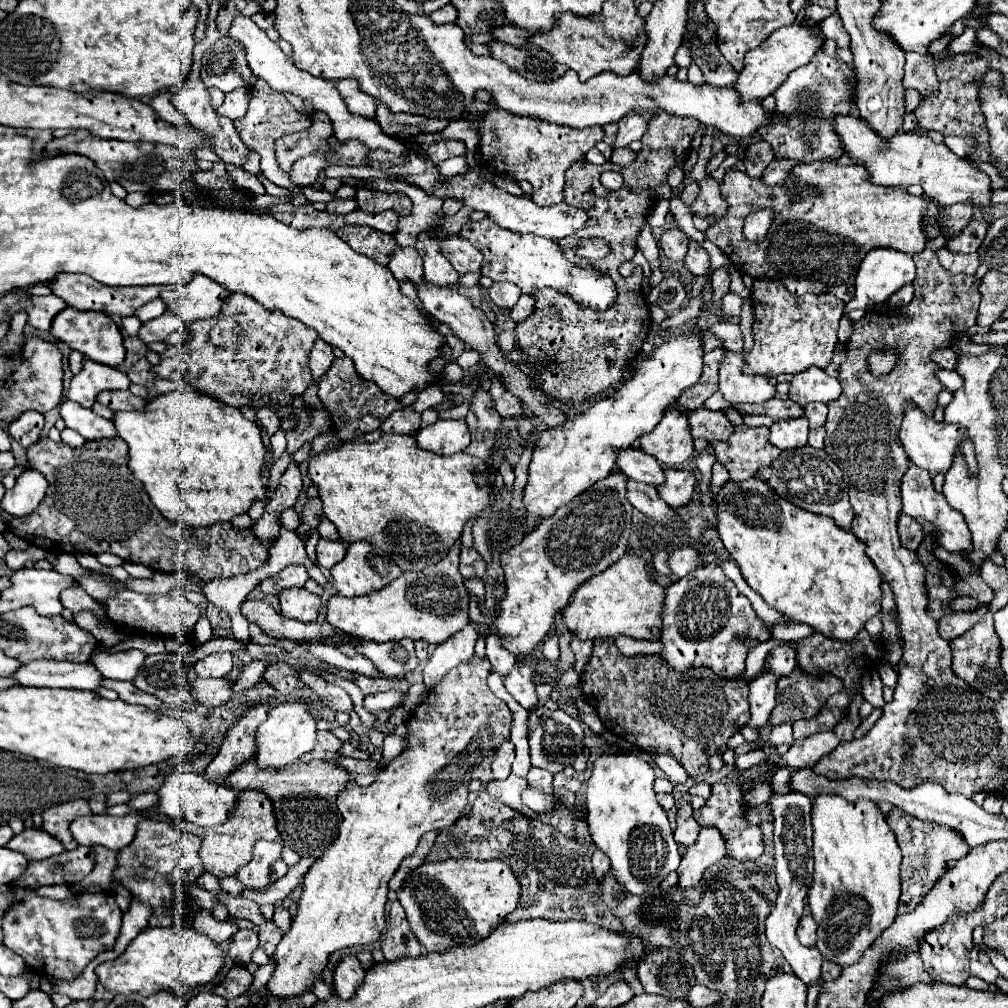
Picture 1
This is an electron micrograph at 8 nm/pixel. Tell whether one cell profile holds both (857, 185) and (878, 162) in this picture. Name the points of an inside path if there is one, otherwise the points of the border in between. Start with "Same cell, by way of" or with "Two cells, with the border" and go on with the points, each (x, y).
Two cells, with the border (855, 165), (860, 165), (862, 169), (866, 170), (867, 178), (869, 179), (870, 183), (879, 186), (897, 188), (902, 187), (902, 189), (906, 189)

